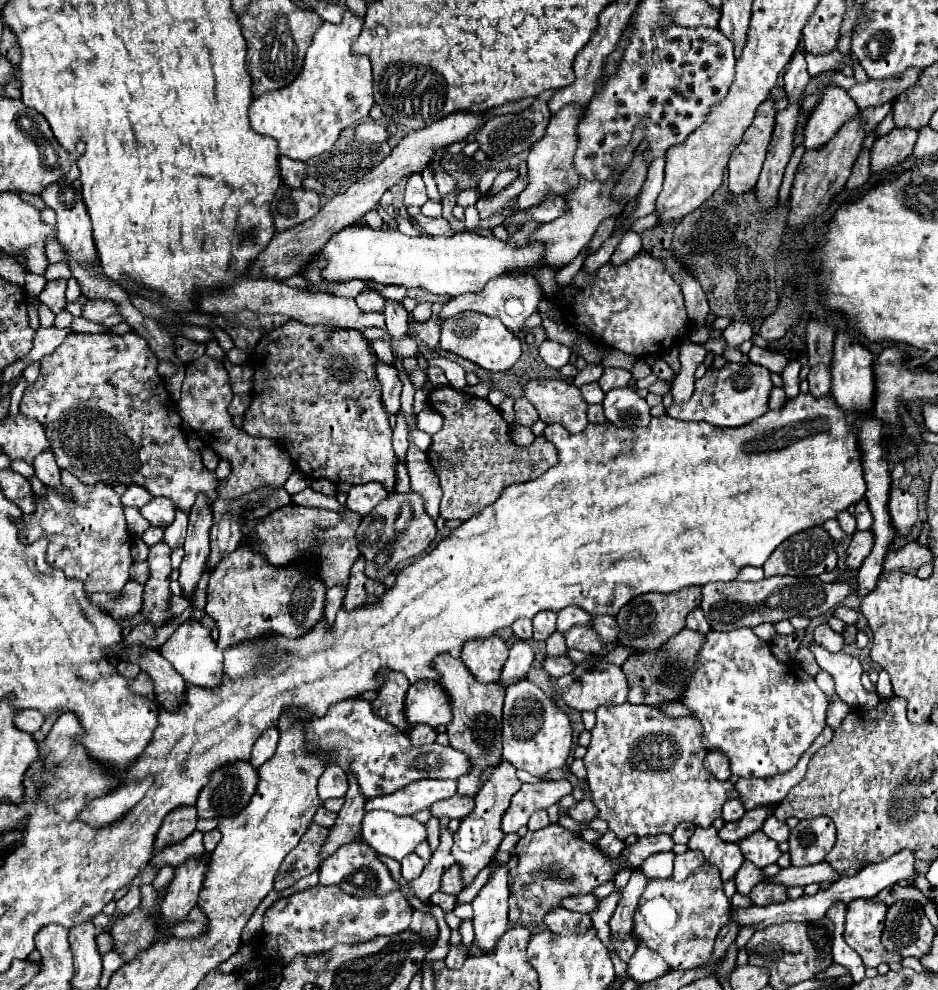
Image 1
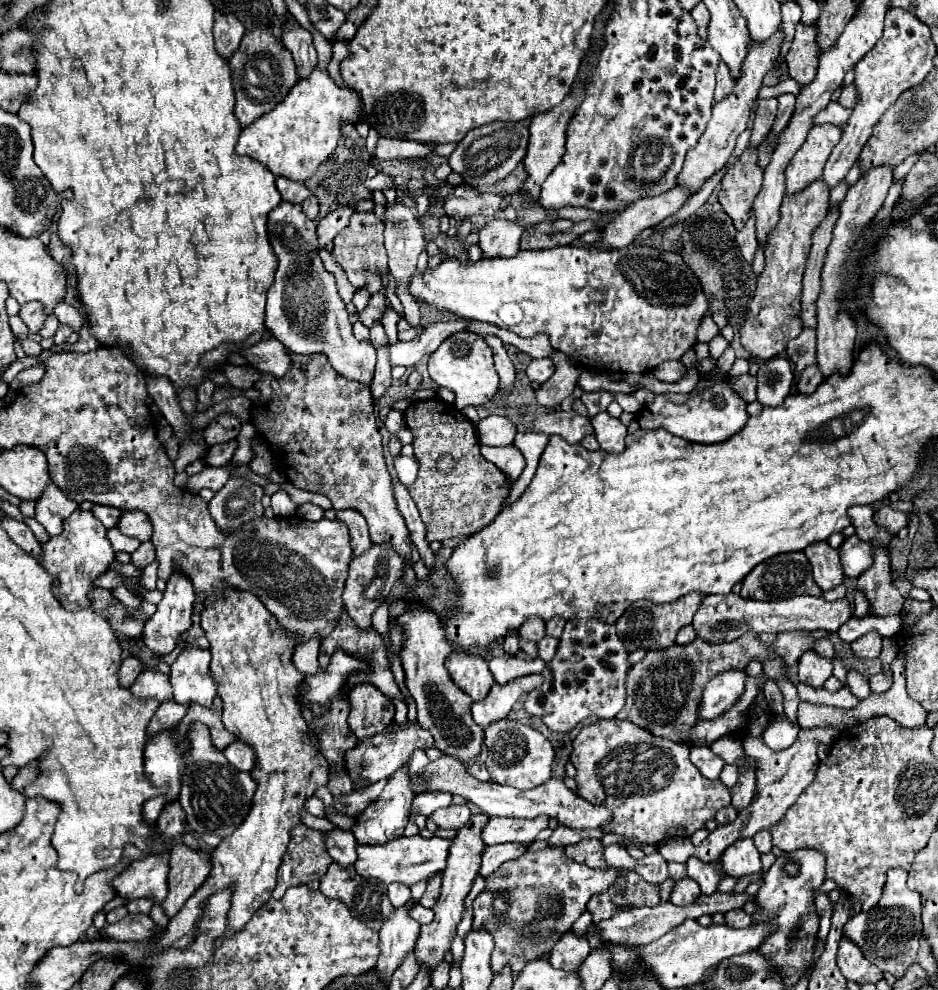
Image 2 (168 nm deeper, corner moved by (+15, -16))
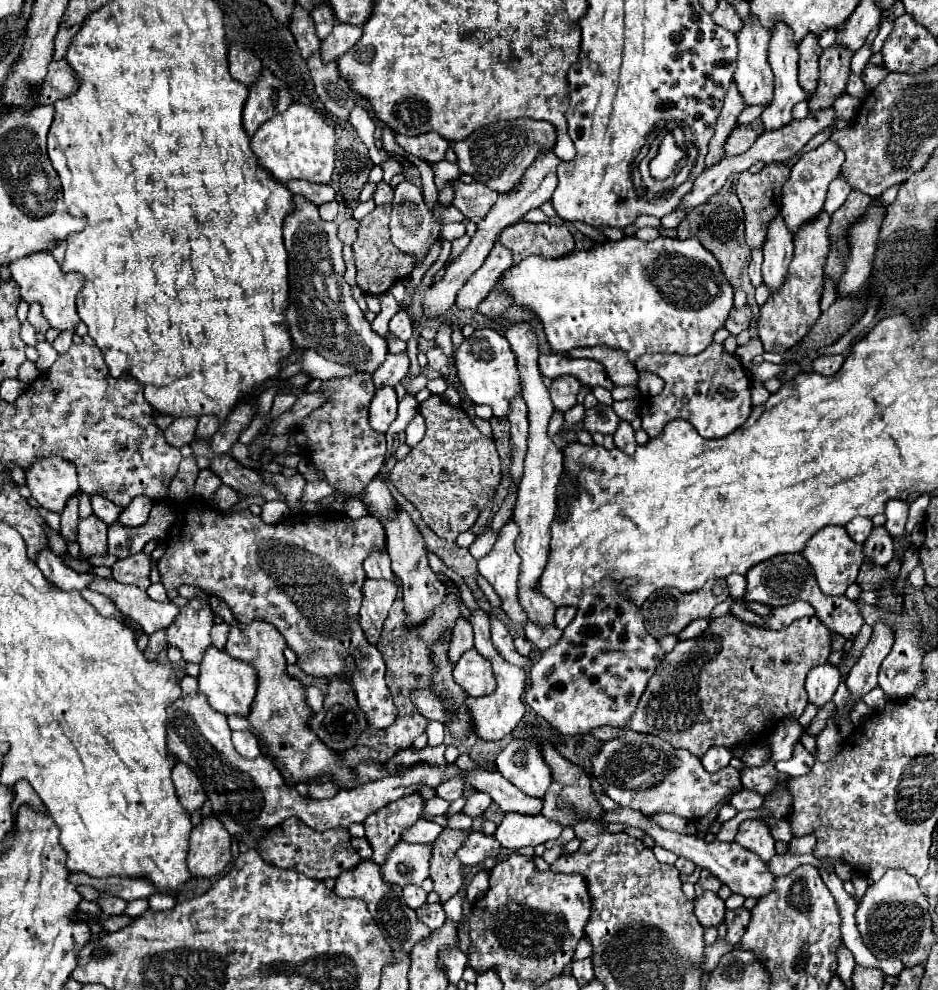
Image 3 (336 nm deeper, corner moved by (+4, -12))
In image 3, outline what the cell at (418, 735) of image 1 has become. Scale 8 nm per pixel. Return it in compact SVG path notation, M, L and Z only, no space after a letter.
M411 794L369 814L363 826L365 838L373 848L371 860L383 864L383 856L401 840L403 830L411 828L419 820L421 812L423 812L421 794Z

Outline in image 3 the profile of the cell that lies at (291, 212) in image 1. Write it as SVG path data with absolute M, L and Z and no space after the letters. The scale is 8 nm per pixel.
M293 196L295 210L287 216L283 238L289 252L289 304L285 308L285 322L291 332L291 338L301 348L311 348L321 354L325 360L353 366L357 372L375 372L387 356L387 342L377 332L371 330L371 324L365 320L361 308L357 306L351 286L345 282L345 260L341 256L341 240L337 238L337 224L325 222L319 218L317 206L303 196Z

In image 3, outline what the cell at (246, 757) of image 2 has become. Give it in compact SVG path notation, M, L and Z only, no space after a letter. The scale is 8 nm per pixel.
M233 732L233 746L243 758L253 760L253 758L261 756L259 742L251 732Z

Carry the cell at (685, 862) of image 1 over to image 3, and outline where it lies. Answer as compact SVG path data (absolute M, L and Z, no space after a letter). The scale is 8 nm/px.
M705 890L699 898L695 898L693 912L701 926L717 926L725 918L725 902L715 892Z

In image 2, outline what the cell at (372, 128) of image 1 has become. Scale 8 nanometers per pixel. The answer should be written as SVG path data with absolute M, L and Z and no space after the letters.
M380 138L374 152L378 160L392 160L392 158L418 160L418 158L428 158L430 154L432 154L432 146L412 140L400 140L400 138Z

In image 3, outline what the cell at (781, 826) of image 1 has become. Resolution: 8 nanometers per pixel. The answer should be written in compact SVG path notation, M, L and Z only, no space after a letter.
M777 820L771 826L771 836L775 838L775 842L789 842L791 836L791 828L789 828L789 820Z

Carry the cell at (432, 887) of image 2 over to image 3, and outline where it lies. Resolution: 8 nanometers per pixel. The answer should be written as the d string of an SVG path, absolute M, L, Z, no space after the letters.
M443 828L441 836L433 842L433 858L431 858L431 880L435 892L441 902L447 902L461 890L461 864L455 860L455 848L463 842L463 830Z

